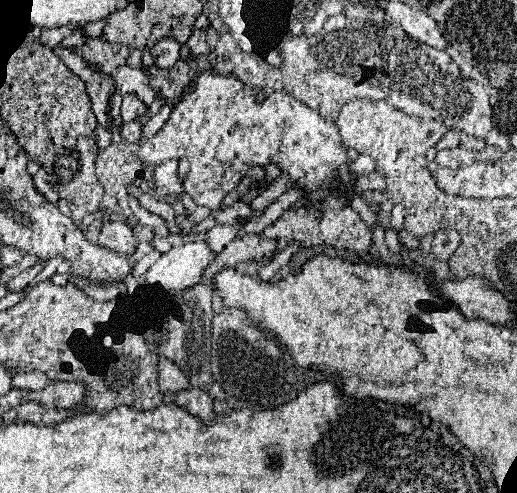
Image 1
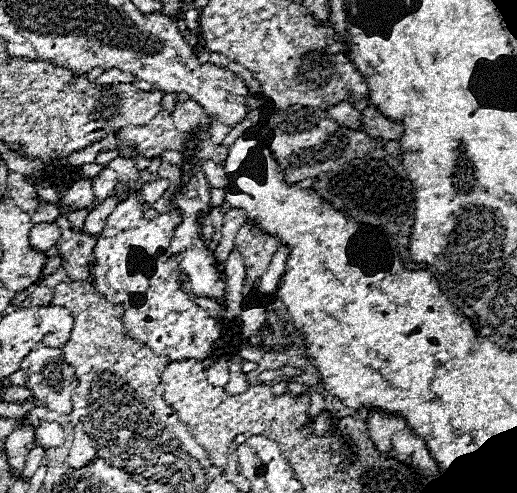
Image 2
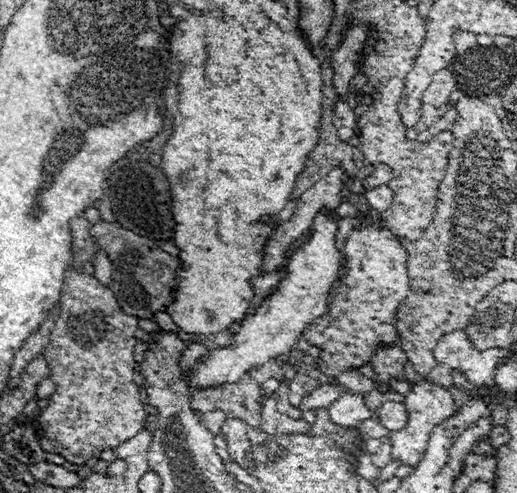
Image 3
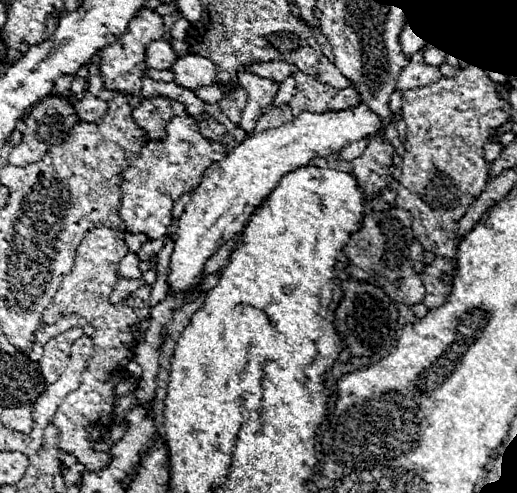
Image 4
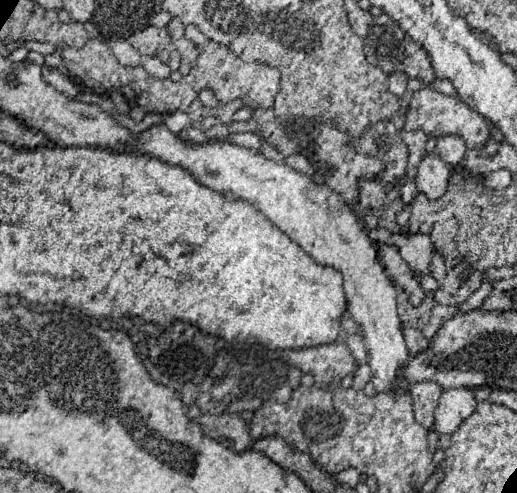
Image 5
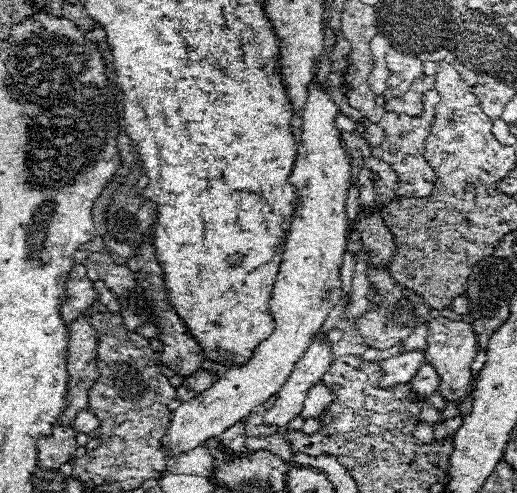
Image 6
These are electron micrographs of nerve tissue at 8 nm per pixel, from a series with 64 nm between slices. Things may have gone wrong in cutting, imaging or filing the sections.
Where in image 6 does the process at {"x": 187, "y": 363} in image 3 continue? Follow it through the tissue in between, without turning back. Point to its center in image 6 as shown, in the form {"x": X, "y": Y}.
{"x": 203, "y": 380}

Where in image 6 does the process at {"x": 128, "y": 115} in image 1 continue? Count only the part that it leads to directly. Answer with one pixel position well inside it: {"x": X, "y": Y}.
{"x": 398, "y": 371}

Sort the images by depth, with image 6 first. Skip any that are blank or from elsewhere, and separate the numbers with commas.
6, 5, 4, 3, 2, 1

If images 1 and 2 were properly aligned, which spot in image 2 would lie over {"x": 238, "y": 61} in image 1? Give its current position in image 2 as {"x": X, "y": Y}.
{"x": 80, "y": 300}

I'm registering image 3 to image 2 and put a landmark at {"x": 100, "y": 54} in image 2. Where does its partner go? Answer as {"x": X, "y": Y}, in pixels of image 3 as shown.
{"x": 221, "y": 492}

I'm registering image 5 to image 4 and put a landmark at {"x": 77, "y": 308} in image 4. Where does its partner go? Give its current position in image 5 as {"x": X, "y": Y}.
{"x": 199, "y": 65}

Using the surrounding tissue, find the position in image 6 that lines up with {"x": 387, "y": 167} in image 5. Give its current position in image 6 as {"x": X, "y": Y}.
{"x": 384, "y": 331}

